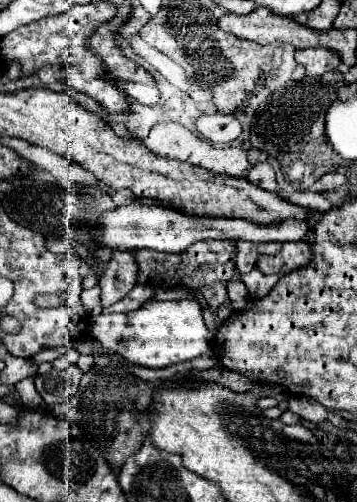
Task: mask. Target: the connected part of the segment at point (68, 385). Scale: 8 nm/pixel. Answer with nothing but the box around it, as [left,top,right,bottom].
[35,365,81,407]

